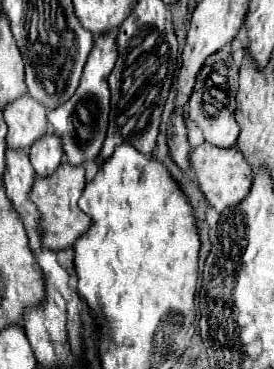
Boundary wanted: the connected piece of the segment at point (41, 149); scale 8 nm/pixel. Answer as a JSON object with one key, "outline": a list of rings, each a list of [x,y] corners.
{"outline":[[[47,133],[43,139],[31,145],[29,157],[37,175],[51,175],[63,159],[63,145],[55,133]]]}

